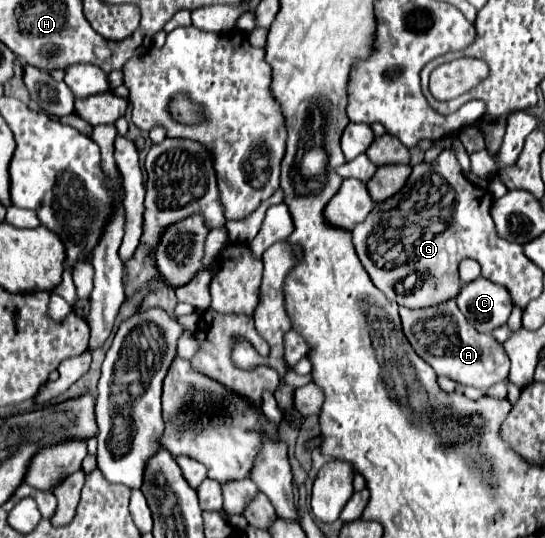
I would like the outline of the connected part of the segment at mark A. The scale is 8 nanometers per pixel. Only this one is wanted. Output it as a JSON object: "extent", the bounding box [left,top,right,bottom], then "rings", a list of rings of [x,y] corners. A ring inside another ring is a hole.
{"extent":[399,301,509,391],"rings":[[[455,301],[435,305],[431,309],[399,309],[403,333],[415,353],[427,361],[437,375],[445,375],[459,385],[475,387],[487,391],[493,383],[505,381],[509,375],[509,361],[503,345],[499,345],[491,335],[475,331]]]}

